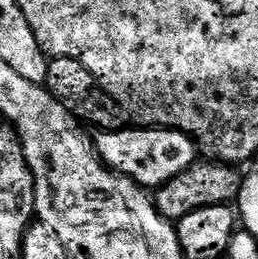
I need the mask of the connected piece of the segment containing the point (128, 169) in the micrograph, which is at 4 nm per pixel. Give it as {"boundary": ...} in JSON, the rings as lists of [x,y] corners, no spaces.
{"boundary":[[[142,125],[132,126],[130,129],[121,131],[105,131],[94,140],[96,151],[100,159],[113,171],[135,180],[144,189],[157,189],[169,182],[173,177],[177,177],[182,171],[187,171],[197,162],[197,144],[190,135],[183,134],[182,131],[174,129],[148,129]]]}

